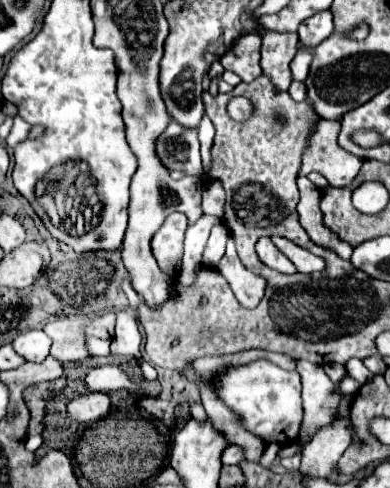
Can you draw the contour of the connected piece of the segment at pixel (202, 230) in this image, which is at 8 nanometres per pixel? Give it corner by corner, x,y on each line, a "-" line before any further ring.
203,215
185,233
185,255
183,255
183,265
181,265
181,271
179,271
179,277
177,277
177,281
181,281
185,287
189,287
193,283
195,267
201,263
201,255
203,255
205,241
207,241
209,231
211,231
211,227
215,223
217,223
215,217

